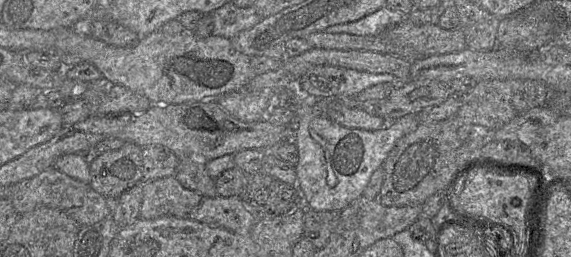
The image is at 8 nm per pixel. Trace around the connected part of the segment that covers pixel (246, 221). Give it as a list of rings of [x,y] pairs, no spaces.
[[[238,196],[203,197],[200,204],[190,212],[188,217],[242,235],[249,235],[256,222]]]

